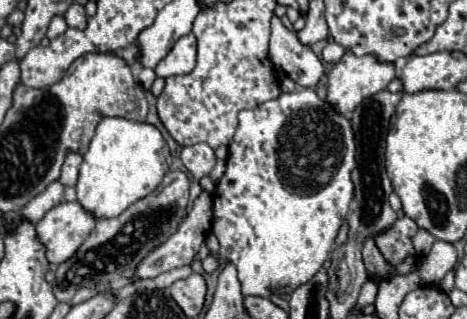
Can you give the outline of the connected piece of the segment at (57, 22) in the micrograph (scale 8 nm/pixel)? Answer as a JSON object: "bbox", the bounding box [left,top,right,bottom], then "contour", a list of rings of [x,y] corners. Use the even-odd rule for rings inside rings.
{"bbox":[46,16,68,40],"contour":[[[54,16],[49,24],[46,37],[52,40],[57,37],[57,34],[62,34],[68,28],[64,17]],[[53,32],[53,34],[51,34]]]}

